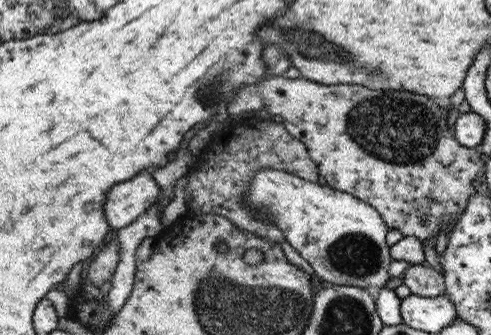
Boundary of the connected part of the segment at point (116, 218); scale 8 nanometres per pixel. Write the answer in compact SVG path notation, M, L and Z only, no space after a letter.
M139 171L131 180L121 182L107 194L107 214L110 225L116 229L134 224L139 217L158 202L161 188L155 182L152 171Z

